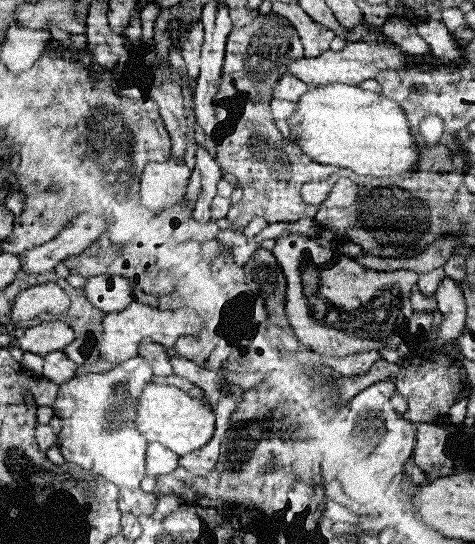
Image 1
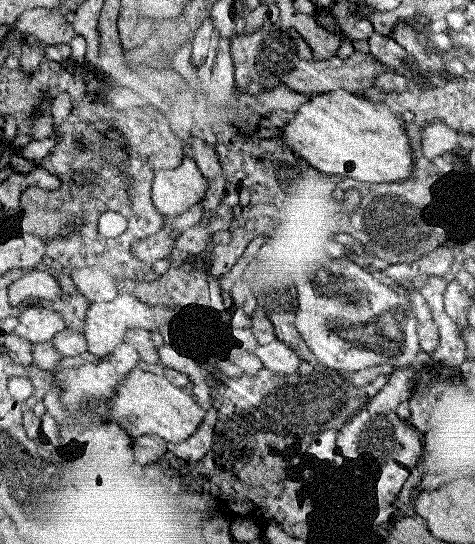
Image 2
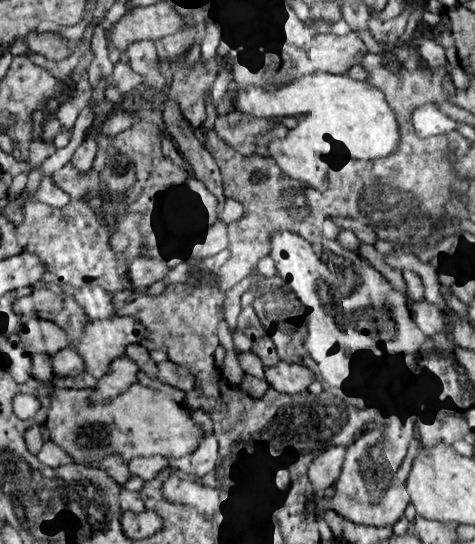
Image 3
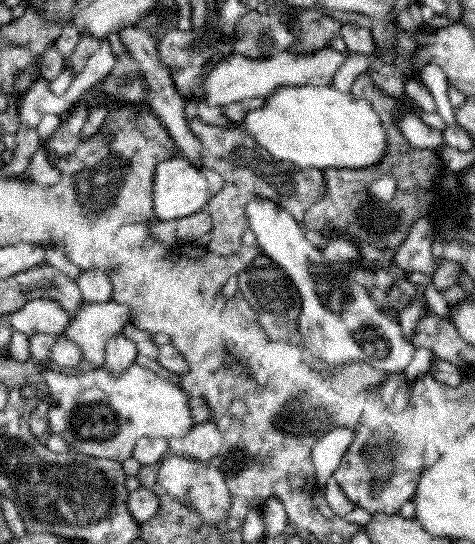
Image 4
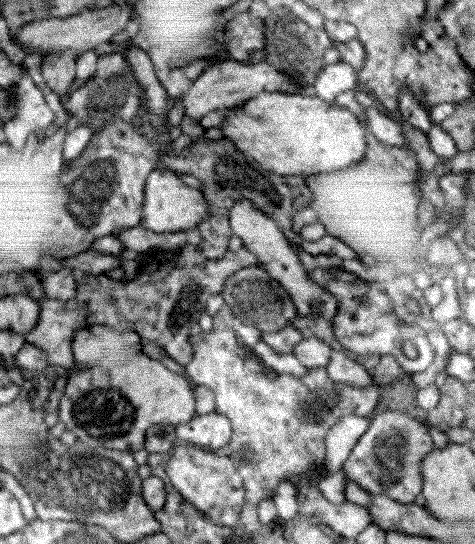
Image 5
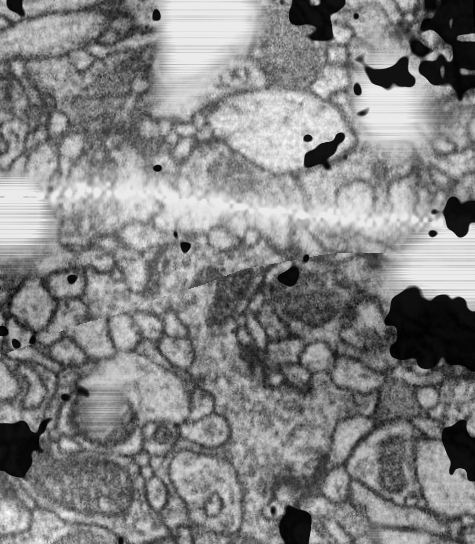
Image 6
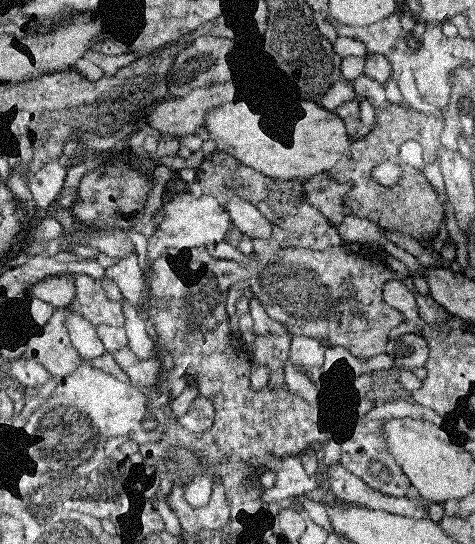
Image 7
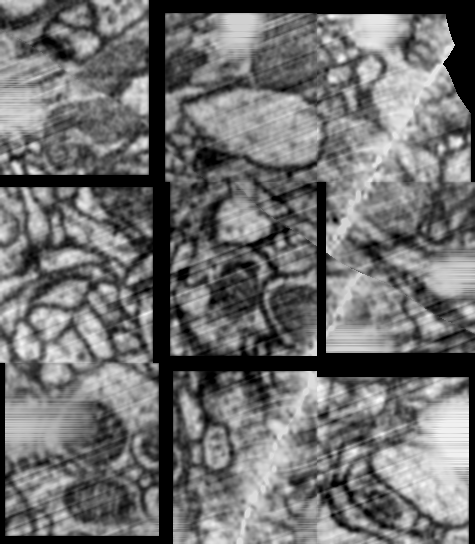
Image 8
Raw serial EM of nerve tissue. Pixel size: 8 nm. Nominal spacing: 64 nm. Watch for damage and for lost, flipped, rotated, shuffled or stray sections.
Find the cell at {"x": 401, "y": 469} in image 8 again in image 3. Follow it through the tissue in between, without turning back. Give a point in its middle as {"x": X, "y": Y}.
{"x": 448, "y": 488}

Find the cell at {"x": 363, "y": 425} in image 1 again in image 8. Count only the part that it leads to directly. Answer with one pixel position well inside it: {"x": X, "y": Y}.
{"x": 384, "y": 506}

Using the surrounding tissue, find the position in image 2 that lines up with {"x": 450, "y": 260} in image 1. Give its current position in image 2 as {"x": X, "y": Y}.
{"x": 458, "y": 269}

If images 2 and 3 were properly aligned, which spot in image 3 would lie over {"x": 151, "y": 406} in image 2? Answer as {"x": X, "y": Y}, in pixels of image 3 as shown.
{"x": 155, "y": 424}

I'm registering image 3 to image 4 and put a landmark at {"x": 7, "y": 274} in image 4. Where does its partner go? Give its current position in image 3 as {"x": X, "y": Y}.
{"x": 3, "y": 288}

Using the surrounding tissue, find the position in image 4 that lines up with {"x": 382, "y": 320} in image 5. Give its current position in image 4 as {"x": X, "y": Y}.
{"x": 353, "y": 321}

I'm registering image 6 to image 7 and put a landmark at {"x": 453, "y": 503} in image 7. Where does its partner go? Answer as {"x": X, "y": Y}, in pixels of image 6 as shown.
{"x": 464, "y": 514}

